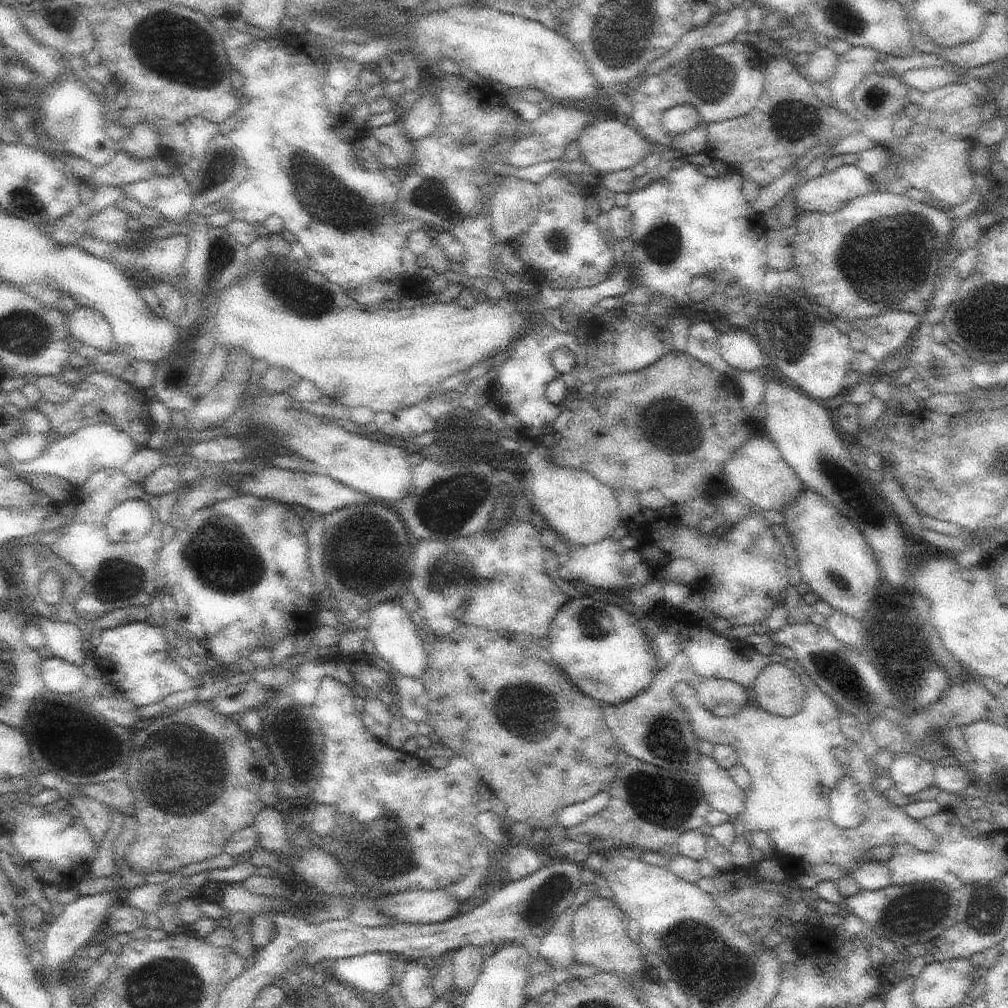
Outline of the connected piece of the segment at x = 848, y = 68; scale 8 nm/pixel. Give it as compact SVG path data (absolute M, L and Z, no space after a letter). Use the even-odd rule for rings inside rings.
M852 47L848 54L839 55L834 78L828 88L835 106L848 116L858 120L863 114L856 108L853 92L867 76L880 69L880 51L872 47Z

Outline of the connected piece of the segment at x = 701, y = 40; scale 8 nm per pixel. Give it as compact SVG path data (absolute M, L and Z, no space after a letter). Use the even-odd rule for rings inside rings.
M740 6L723 14L714 11L708 23L690 29L670 52L646 67L634 80L640 85L646 77L657 75L676 66L697 50L709 49L730 42L734 40L734 36L745 32L747 26L746 11Z

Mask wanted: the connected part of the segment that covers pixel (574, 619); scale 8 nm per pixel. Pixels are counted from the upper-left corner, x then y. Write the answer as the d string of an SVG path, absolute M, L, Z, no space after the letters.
M586 595L569 598L556 613L547 637L550 640L548 650L553 656L552 662L570 677L582 693L602 704L617 705L632 700L644 692L656 676L658 658L653 643L644 633L641 621L618 605L608 604L608 596L602 596L602 600L592 600L592 597Z

